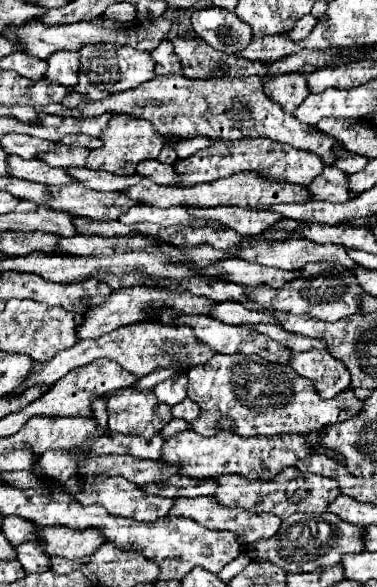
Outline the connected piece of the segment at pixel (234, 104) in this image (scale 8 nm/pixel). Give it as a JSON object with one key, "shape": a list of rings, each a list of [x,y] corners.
{"shape":[[[167,74],[167,76],[155,76],[147,84],[141,84],[139,88],[111,94],[99,102],[87,100],[75,108],[63,108],[61,104],[47,104],[47,106],[37,104],[35,110],[55,114],[55,116],[75,116],[75,118],[93,118],[109,112],[127,114],[127,116],[149,120],[155,132],[159,132],[159,136],[165,136],[165,138],[207,136],[213,142],[217,140],[231,142],[231,140],[243,140],[243,138],[271,138],[275,142],[285,142],[299,150],[317,154],[325,166],[333,166],[337,160],[333,152],[333,148],[337,146],[335,144],[337,140],[315,130],[315,126],[295,120],[293,114],[287,116],[287,112],[283,112],[279,104],[273,104],[273,100],[267,100],[267,96],[263,96],[263,80],[259,80],[259,76],[187,80],[181,74]]]}

